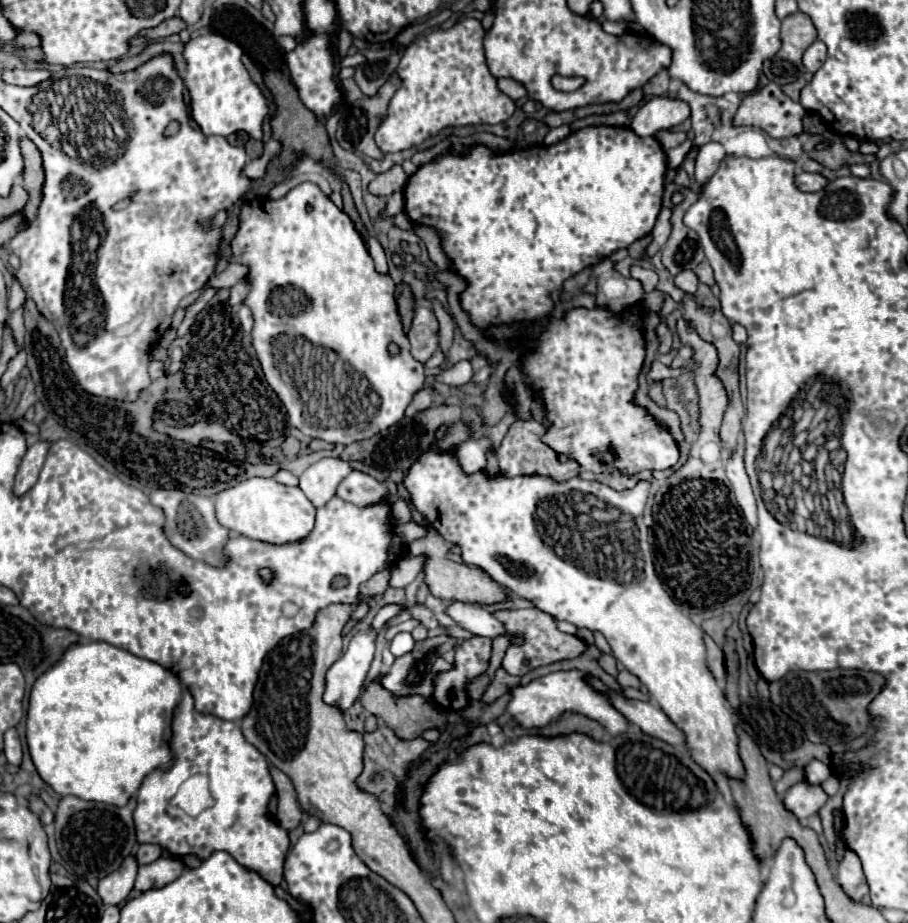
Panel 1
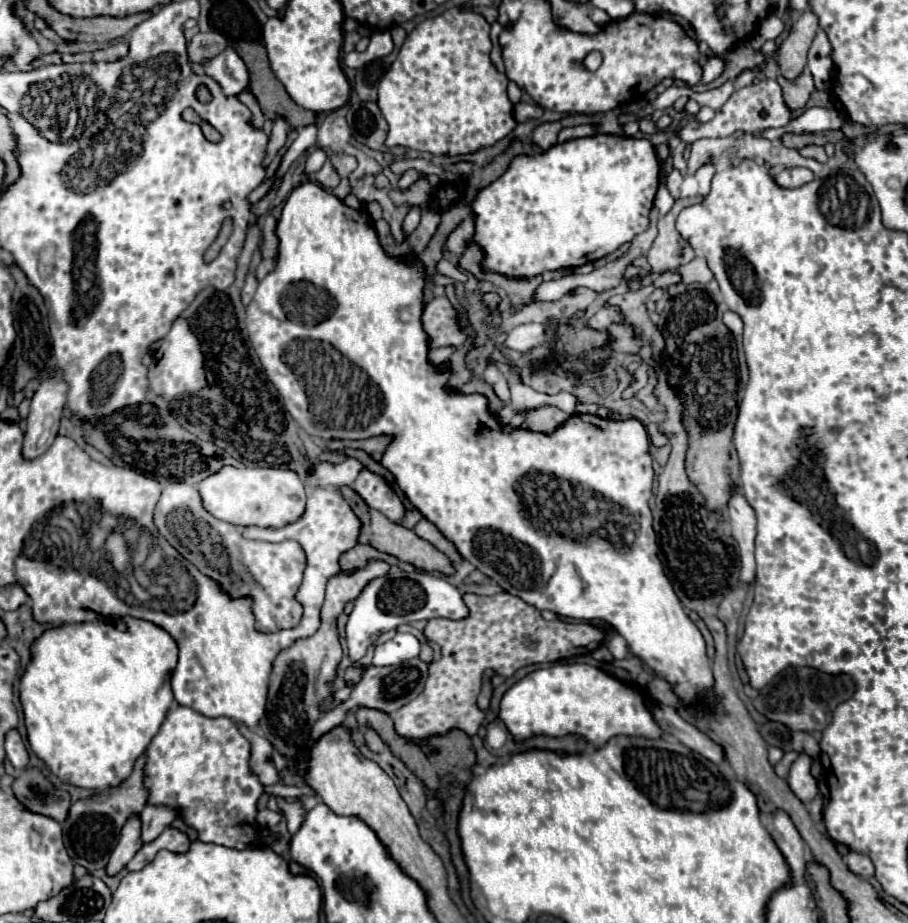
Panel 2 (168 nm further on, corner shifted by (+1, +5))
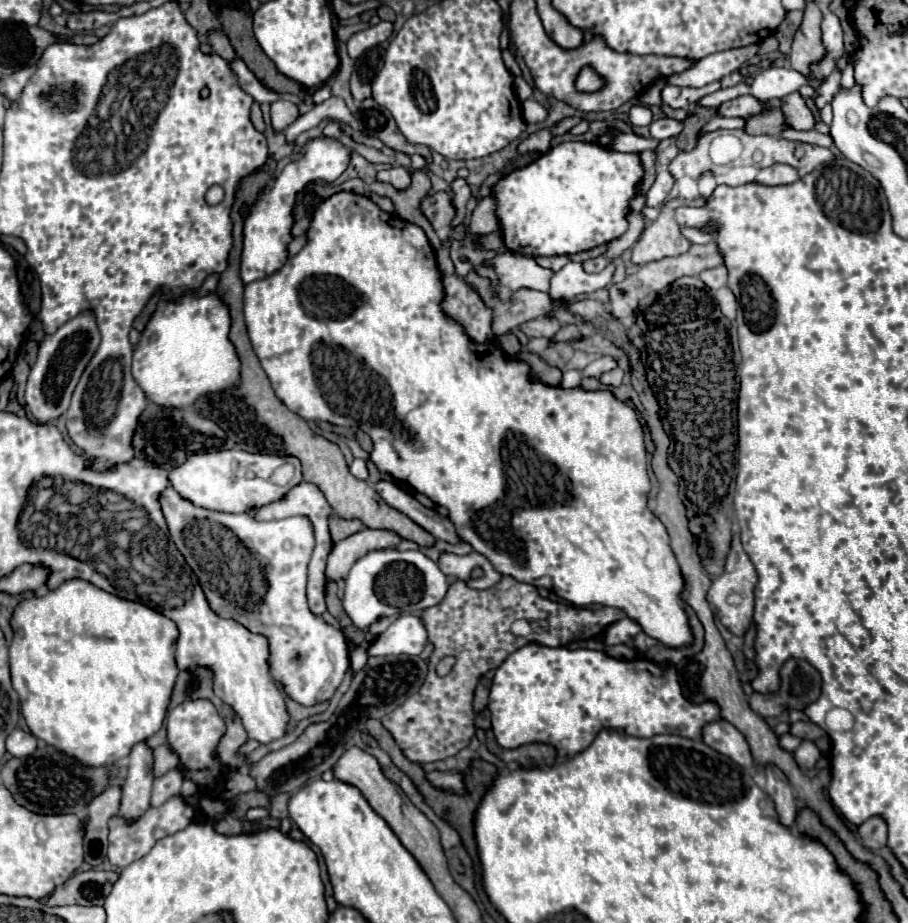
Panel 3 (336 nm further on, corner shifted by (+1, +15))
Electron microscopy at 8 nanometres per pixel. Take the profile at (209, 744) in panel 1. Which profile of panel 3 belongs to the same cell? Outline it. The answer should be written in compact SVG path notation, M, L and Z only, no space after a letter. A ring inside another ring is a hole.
M188 700L168 714L168 744L176 754L180 754L178 770L184 772L186 778L192 778L198 786L204 788L220 788L222 780L222 762L216 754L216 744L224 734L224 720L210 700ZM186 764L206 764L206 768L192 768Z

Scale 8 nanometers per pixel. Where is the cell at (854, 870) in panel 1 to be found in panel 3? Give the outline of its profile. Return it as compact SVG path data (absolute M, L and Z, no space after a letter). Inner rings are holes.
M872 816L872 820L866 820L864 824L858 826L858 836L862 840L862 844L870 850L878 850L880 846L886 844L886 836L888 836L888 826L884 824L884 818L880 816Z

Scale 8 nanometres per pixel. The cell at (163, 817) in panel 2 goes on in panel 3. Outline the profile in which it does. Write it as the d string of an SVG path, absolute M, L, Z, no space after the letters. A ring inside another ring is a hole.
M172 770L166 772L164 776L154 780L154 790L152 790L152 806L160 806L164 804L168 798L180 794L180 786L182 786L182 772L180 770Z

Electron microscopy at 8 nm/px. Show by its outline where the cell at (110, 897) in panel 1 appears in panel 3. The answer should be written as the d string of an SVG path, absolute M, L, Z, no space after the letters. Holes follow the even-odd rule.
M140 742L130 752L130 768L128 778L122 786L122 806L120 816L128 820L136 820L150 808L150 792L152 792L152 748L146 742Z

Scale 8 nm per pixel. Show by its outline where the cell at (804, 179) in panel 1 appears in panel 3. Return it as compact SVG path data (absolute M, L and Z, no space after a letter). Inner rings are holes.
M774 164L768 168L762 168L754 182L764 186L780 186L780 184L792 184L798 180L798 172L788 164Z

